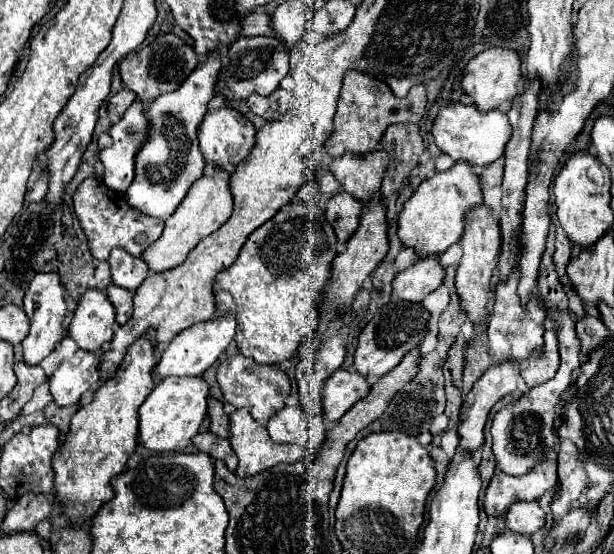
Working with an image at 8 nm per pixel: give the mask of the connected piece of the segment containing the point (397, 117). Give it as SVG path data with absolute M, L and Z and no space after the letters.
M349 69L343 77L343 87L339 93L339 105L333 119L333 133L325 141L325 149L331 157L341 153L369 153L375 151L385 129L393 123L419 123L427 105L427 95L423 85L413 85L407 97L399 99L391 93L389 85L379 81L373 75L367 75L357 69Z

